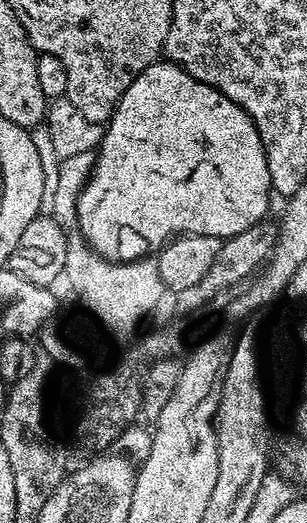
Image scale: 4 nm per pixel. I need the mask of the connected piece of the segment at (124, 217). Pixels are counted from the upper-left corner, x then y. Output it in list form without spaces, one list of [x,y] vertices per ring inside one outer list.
[[[157,62],[150,65],[138,78],[130,82],[126,94],[116,103],[112,116],[108,119],[105,136],[101,140],[98,151],[95,153],[95,164],[92,175],[85,182],[84,188],[77,198],[77,222],[88,247],[99,256],[109,261],[132,261],[139,260],[142,256],[140,251],[140,240],[152,246],[164,246],[173,239],[174,234],[210,234],[227,238],[234,234],[242,234],[242,230],[250,230],[250,226],[260,223],[269,215],[268,196],[273,195],[272,179],[270,170],[266,166],[266,154],[262,146],[262,138],[254,126],[252,119],[226,94],[214,90],[214,86],[206,86],[206,82],[198,82],[186,70],[182,70],[171,62]]]

